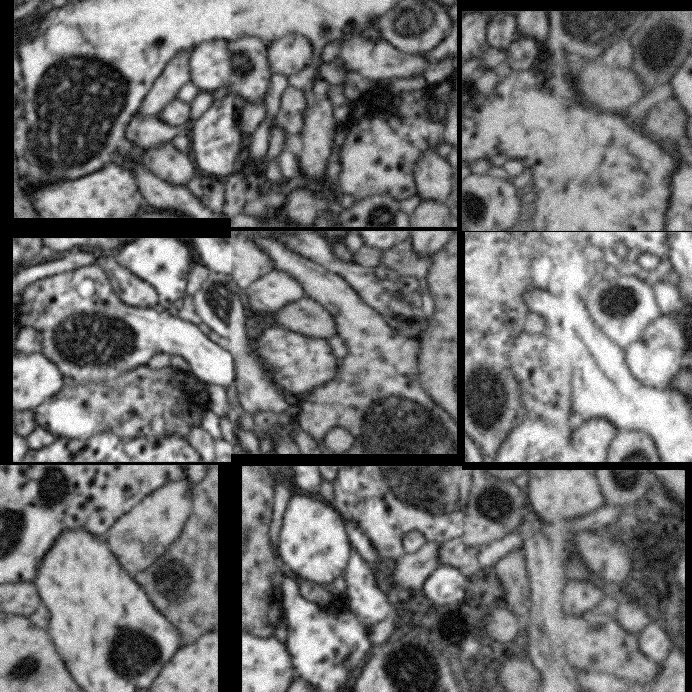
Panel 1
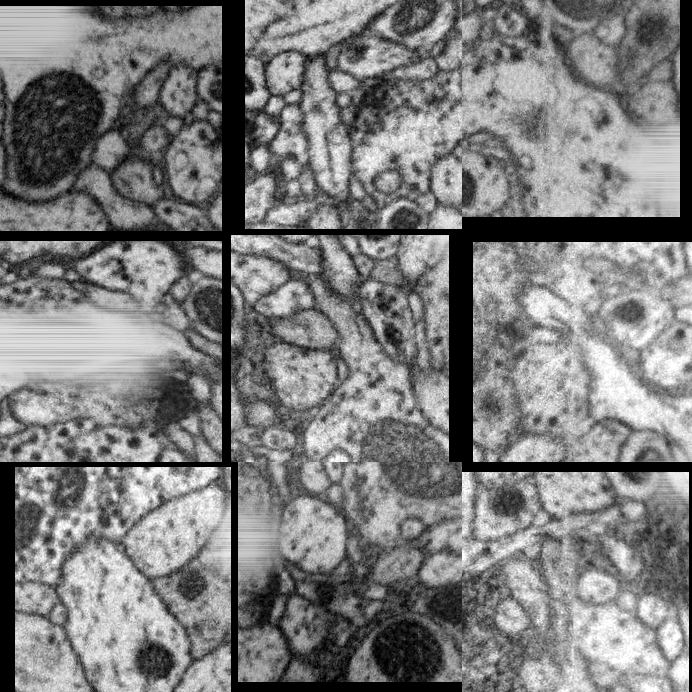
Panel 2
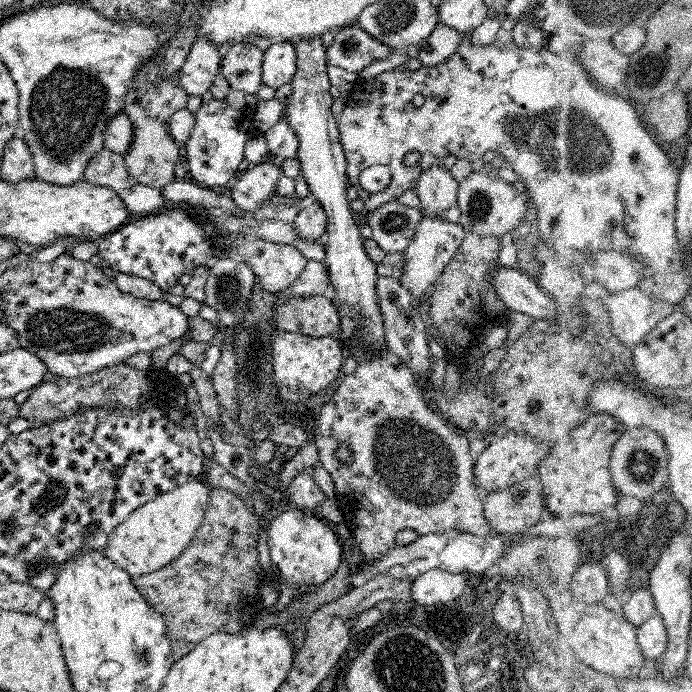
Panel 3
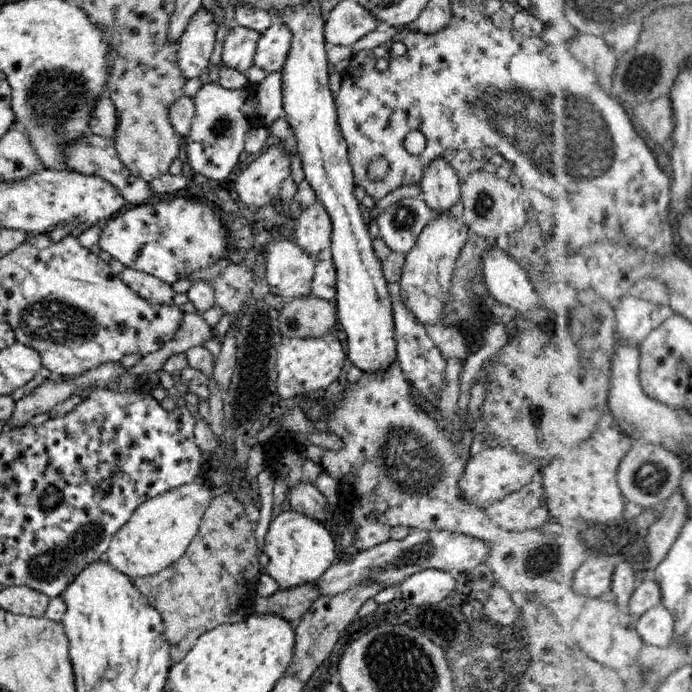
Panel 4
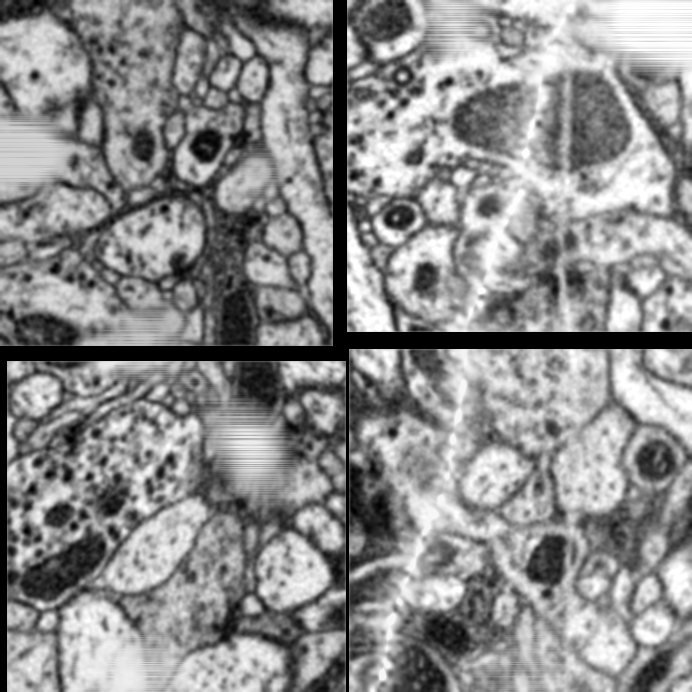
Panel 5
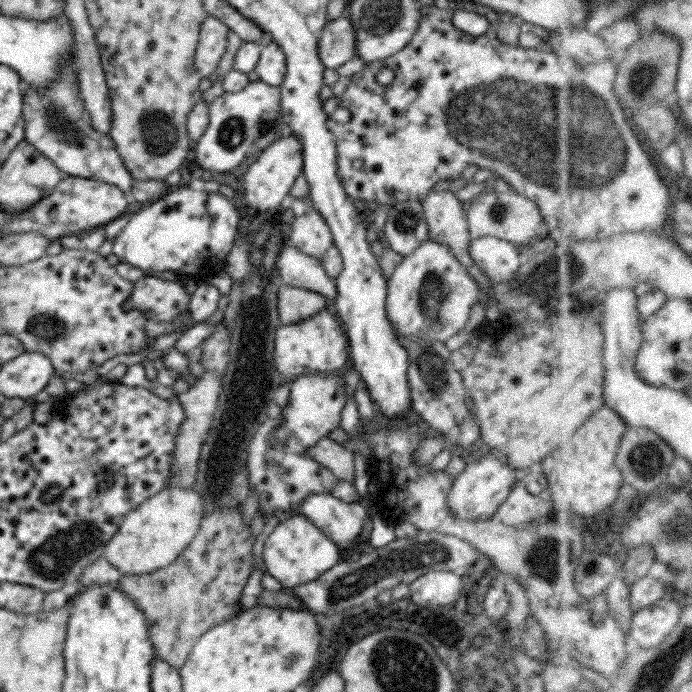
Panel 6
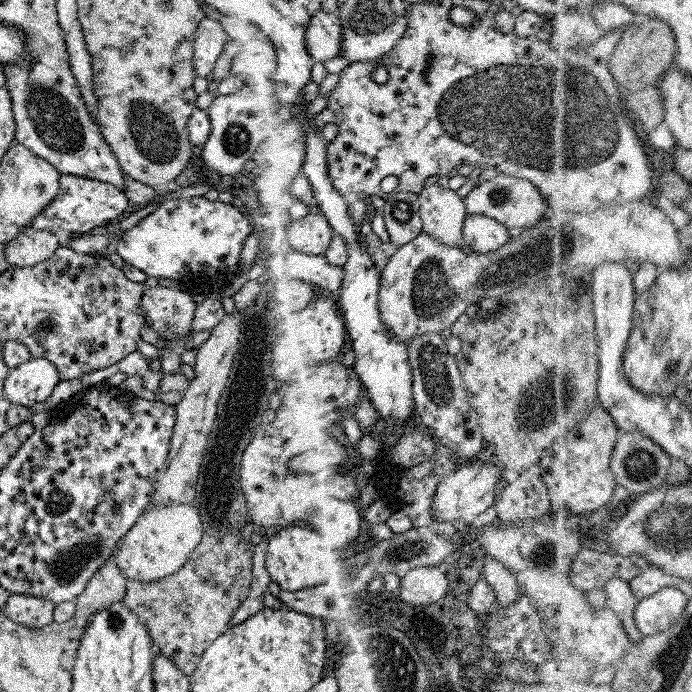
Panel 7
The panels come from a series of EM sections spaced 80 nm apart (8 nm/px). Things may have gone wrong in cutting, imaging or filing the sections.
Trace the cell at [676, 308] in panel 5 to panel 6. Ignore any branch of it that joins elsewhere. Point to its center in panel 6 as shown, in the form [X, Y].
[677, 341]

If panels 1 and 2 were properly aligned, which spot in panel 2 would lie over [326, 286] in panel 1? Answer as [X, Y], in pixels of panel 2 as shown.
[329, 297]

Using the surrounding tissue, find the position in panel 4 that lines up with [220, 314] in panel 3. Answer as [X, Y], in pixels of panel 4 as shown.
[221, 319]

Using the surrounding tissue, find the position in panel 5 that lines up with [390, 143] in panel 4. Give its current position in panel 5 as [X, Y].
[386, 158]

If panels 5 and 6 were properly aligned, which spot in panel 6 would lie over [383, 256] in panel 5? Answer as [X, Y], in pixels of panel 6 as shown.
[390, 265]

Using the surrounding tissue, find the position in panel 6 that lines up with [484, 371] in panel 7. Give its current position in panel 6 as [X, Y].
[488, 382]

